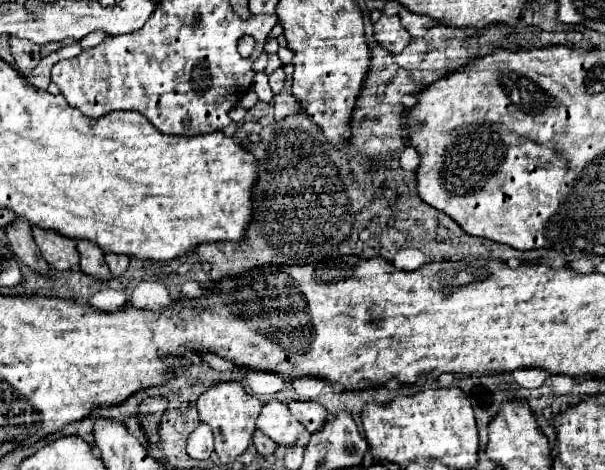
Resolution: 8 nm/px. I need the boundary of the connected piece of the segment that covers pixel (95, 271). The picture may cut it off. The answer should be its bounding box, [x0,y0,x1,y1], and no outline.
[76,241,112,279]

